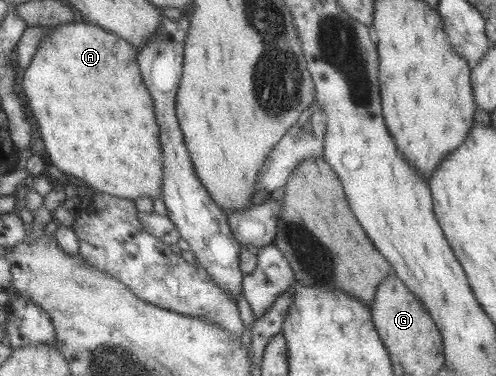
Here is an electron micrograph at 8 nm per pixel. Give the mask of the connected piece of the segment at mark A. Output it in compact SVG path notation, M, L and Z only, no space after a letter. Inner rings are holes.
M75 20L66 24L58 24L47 30L44 39L41 40L38 49L31 62L24 70L20 72L18 82L22 88L22 94L26 98L25 106L30 110L34 122L38 124L38 132L44 144L44 150L48 154L48 160L60 172L77 183L84 184L89 193L104 193L116 198L136 200L138 197L148 196L150 199L161 196L162 190L162 150L160 150L160 133L157 123L154 119L154 104L152 98L143 83L140 76L140 70L137 65L137 52L123 38L114 33L105 32L102 28L94 24L85 23L82 20Z

